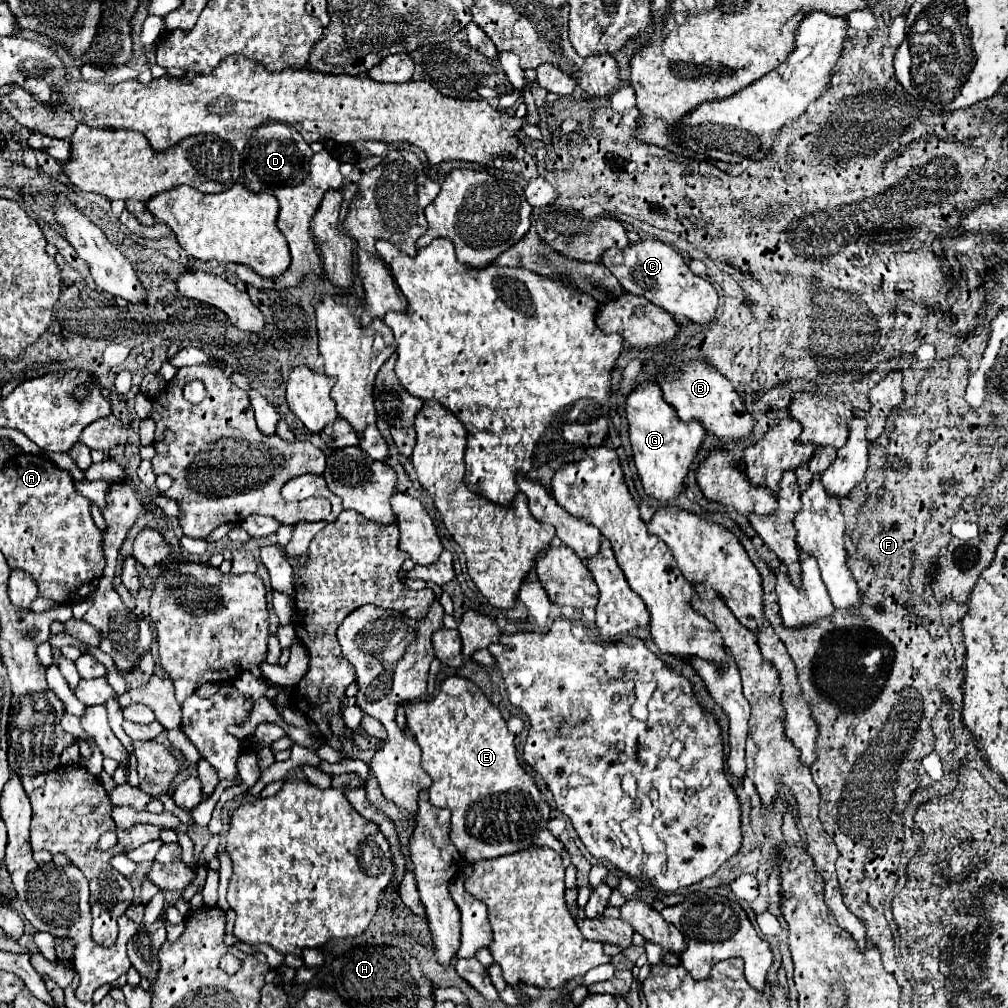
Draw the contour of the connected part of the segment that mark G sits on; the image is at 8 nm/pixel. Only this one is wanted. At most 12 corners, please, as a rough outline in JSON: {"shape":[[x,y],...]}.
{"shape":[[652,380],[626,396],[646,492],[678,496],[706,434]]}

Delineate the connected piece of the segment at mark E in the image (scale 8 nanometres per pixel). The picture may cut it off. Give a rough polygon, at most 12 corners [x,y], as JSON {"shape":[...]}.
{"shape":[[448,676],[406,706],[468,860],[564,852],[514,734]]}

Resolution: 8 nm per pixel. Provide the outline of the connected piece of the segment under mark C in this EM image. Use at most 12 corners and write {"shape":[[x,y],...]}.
{"shape":[[660,240],[606,250],[630,294],[710,322],[718,294]]}

